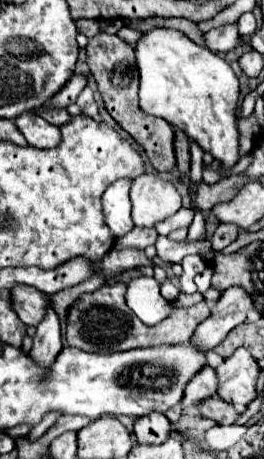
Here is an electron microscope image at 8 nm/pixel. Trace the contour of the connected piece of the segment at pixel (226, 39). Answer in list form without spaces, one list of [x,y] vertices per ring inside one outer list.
[[[227,24],[227,26],[221,26],[221,28],[213,28],[213,30],[203,34],[203,40],[205,40],[205,48],[209,48],[211,52],[229,52],[239,42],[237,24]]]

